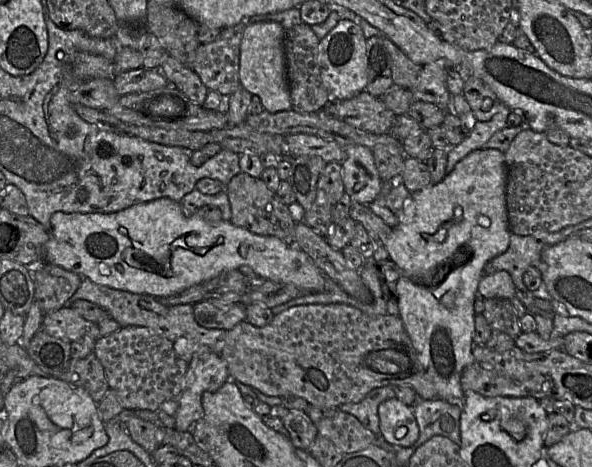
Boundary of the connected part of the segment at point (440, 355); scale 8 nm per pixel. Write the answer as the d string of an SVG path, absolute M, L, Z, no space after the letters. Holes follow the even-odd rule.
M493 148L471 152L441 182L432 183L411 194L400 211L398 224L392 227L384 242L388 257L397 266L400 274L395 285L399 317L420 362L435 385L436 398L461 408L465 394L461 387L461 375L473 362L474 300L478 283L485 265L503 254L510 244L506 180L504 152ZM422 276L433 276L433 281L430 284L421 284Z

